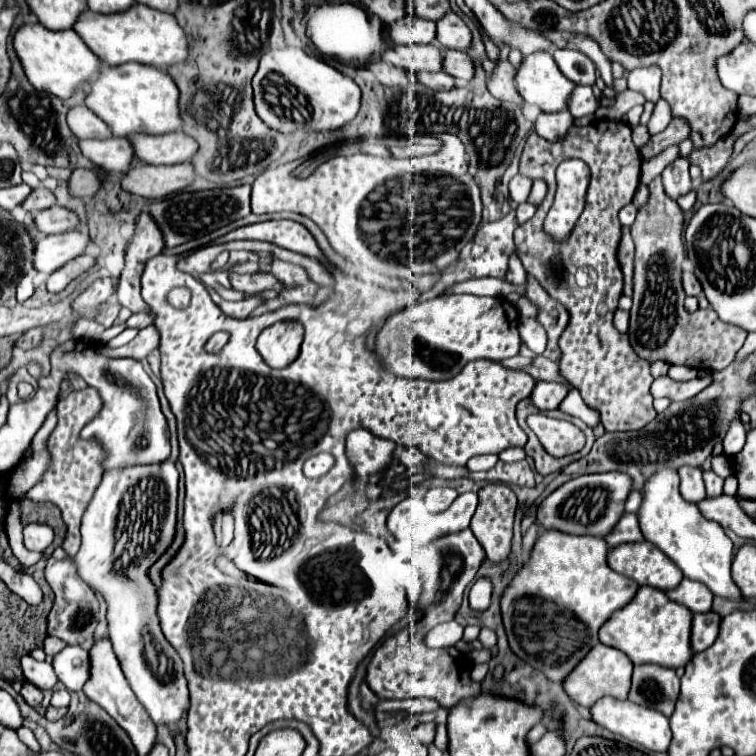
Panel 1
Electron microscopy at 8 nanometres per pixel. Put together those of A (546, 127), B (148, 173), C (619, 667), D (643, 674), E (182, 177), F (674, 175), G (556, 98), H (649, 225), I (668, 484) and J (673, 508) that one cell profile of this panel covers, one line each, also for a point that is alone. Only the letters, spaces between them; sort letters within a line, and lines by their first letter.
A
B E
C
D
F
G
H
I J

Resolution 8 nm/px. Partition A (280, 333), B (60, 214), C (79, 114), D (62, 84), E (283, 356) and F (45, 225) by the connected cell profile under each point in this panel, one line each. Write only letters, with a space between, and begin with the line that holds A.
A E
B F
C
D

